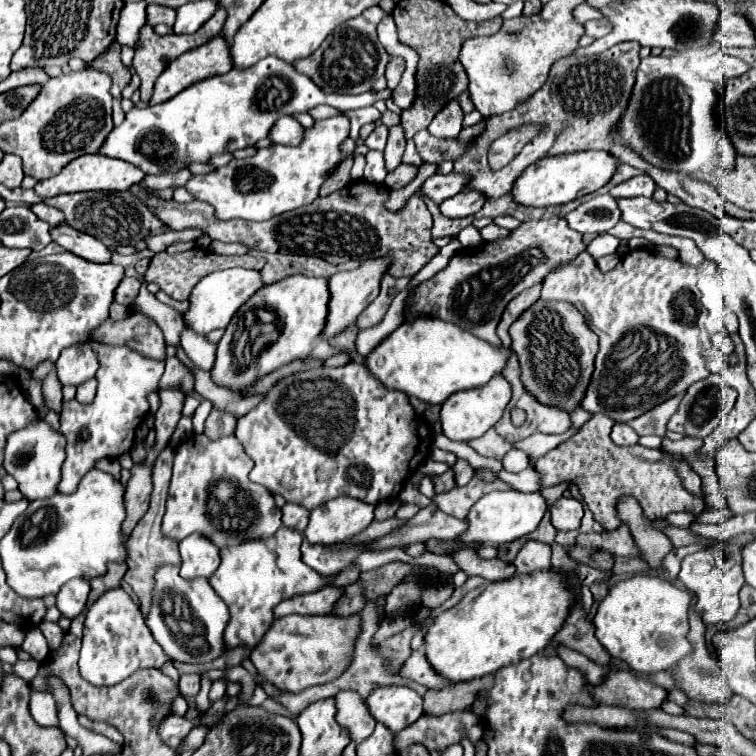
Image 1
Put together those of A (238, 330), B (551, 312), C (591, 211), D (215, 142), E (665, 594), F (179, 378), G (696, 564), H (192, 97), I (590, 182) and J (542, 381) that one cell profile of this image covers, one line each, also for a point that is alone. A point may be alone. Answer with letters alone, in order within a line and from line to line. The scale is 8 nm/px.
A
B J
C
D H
E
F
G
I

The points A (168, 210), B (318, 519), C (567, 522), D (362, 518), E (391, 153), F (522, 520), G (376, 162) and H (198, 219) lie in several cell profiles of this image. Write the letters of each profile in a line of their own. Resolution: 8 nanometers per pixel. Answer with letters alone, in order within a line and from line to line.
A H
B D
C
E
F
G

